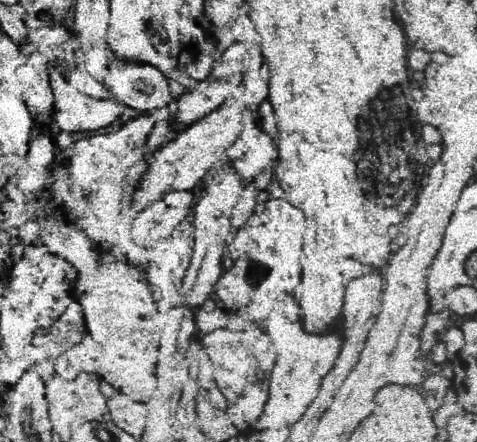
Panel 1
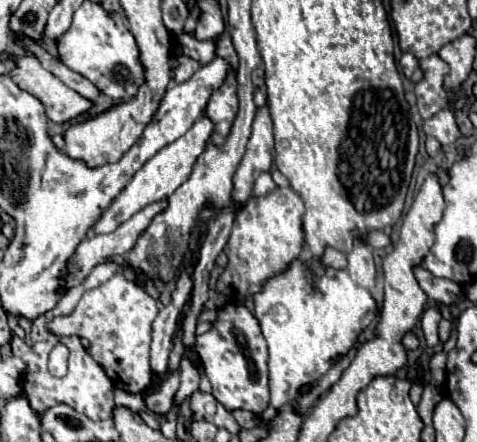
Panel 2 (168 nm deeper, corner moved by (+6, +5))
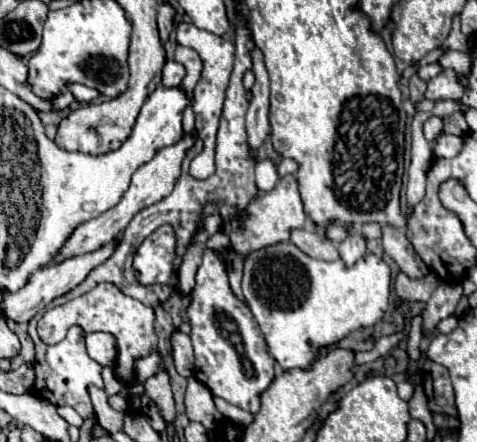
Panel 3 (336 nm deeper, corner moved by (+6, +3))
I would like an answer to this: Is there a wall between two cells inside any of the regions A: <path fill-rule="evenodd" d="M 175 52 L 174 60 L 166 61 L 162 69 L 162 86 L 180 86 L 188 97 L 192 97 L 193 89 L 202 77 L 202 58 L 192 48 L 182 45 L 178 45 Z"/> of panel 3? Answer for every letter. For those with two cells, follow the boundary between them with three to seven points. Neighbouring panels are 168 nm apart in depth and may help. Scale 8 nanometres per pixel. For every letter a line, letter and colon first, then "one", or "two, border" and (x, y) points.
A: two, border (173, 60), (178, 61), (185, 68), (185, 76), (180, 85)

